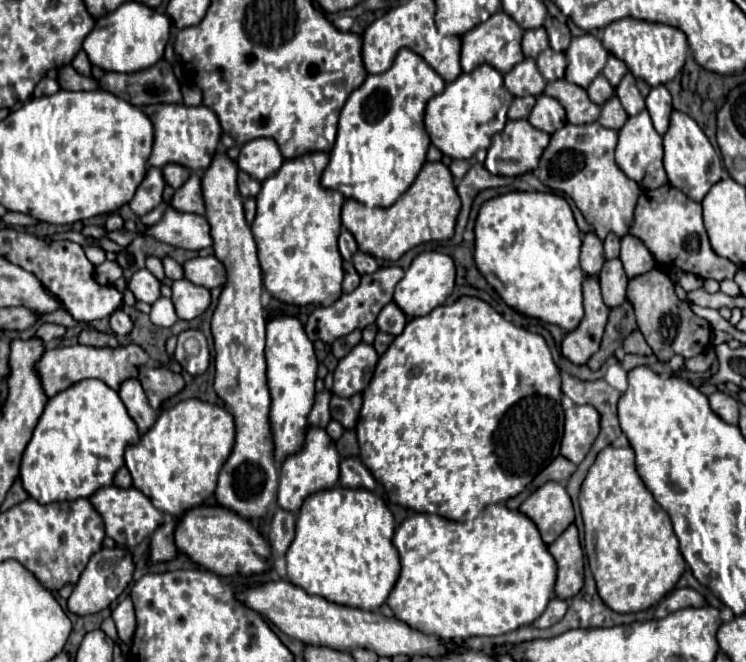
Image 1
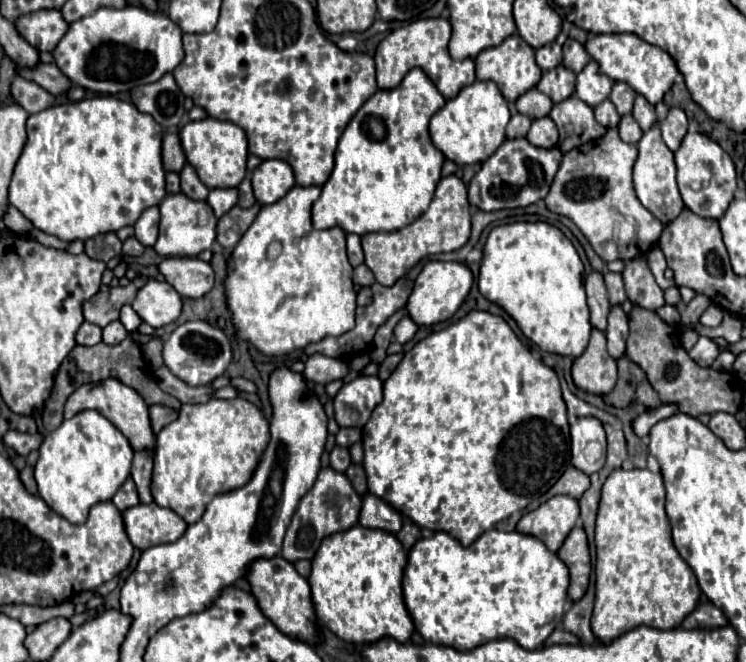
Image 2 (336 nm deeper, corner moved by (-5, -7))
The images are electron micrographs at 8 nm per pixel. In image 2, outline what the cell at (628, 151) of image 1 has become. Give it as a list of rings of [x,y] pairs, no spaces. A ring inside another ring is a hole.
[[[653,125],[647,133],[643,133],[641,141],[637,143],[637,149],[639,149],[639,157],[633,167],[633,183],[635,183],[637,197],[663,225],[667,225],[667,223],[675,221],[675,217],[679,217],[679,213],[683,209],[683,201],[681,201],[677,181],[675,181],[673,153],[663,143],[659,125]]]

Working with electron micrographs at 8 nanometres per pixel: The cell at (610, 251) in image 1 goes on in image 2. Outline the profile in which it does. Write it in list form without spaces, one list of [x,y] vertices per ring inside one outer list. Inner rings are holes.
[[[607,271],[607,273],[605,273],[605,285],[607,285],[607,293],[609,293],[609,303],[611,303],[611,307],[621,305],[621,303],[627,299],[625,287],[623,287],[623,279],[621,279],[619,273]]]

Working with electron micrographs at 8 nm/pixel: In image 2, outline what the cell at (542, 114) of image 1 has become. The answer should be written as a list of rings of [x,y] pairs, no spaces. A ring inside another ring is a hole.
[[[551,117],[535,119],[527,133],[527,141],[531,141],[531,145],[535,145],[535,147],[551,149],[557,145],[557,139],[559,139],[559,133],[557,133],[557,127],[551,121]]]

